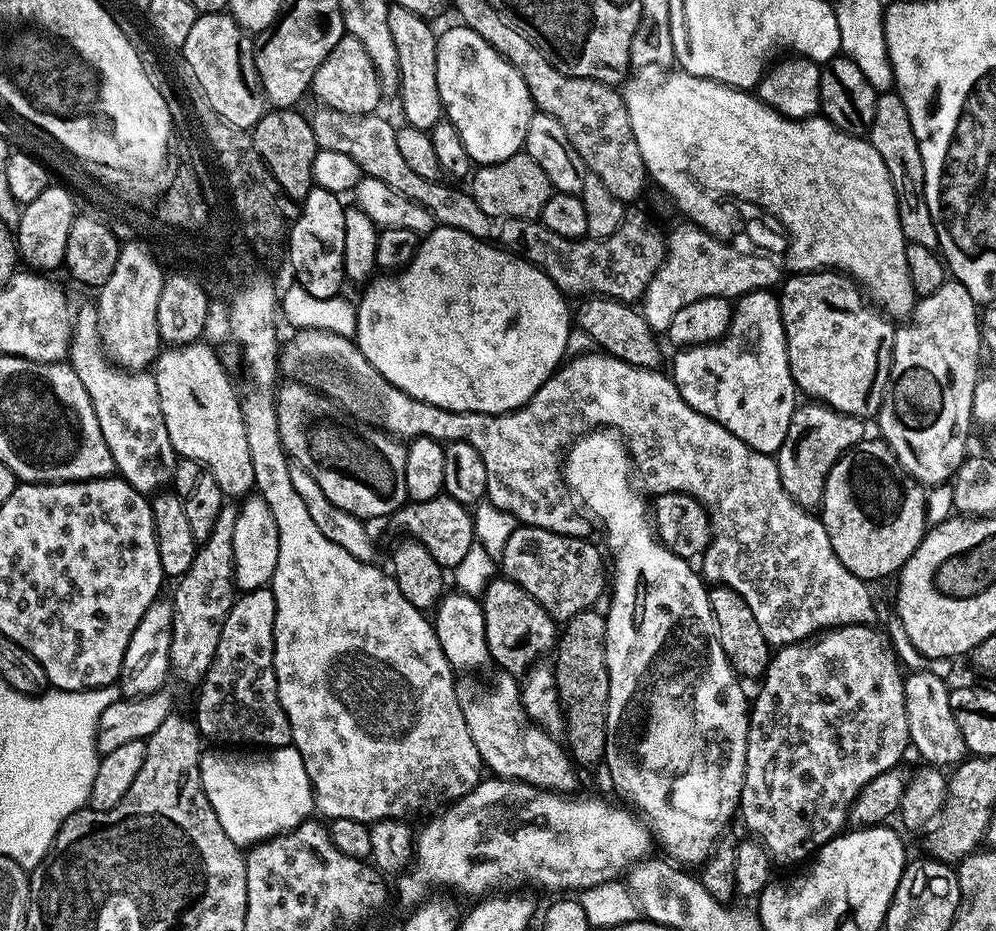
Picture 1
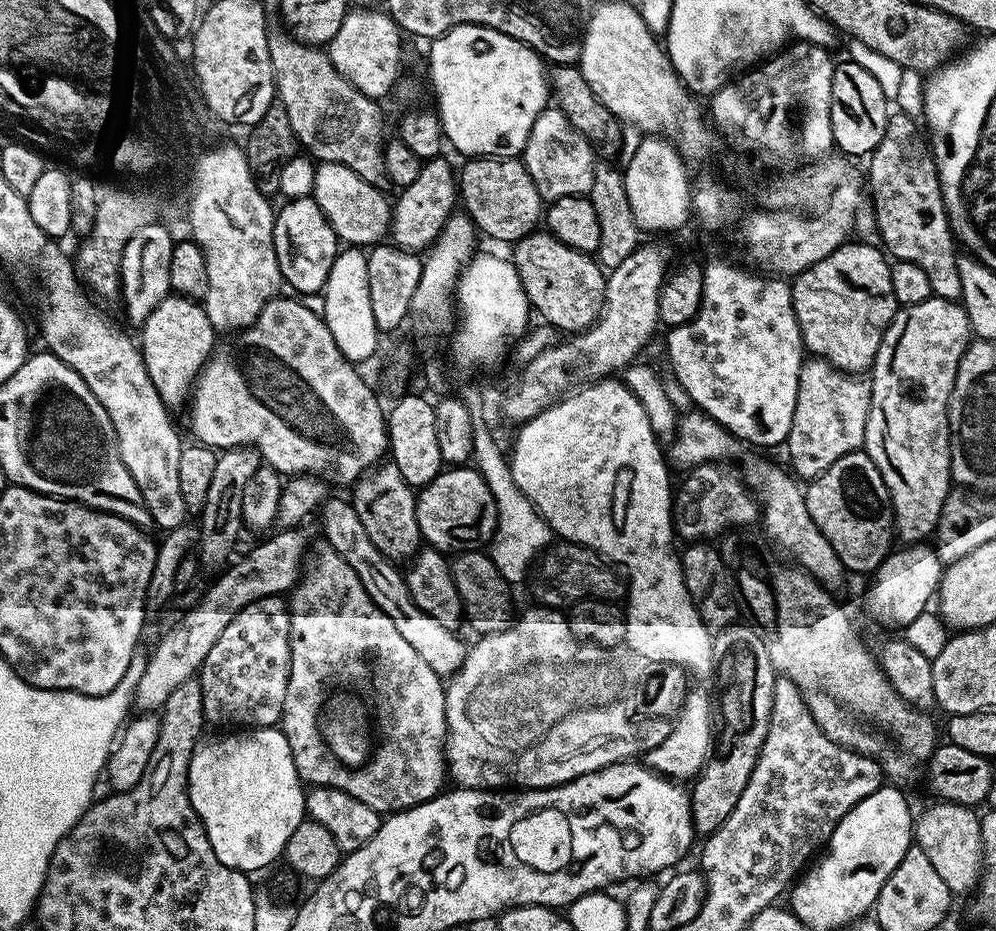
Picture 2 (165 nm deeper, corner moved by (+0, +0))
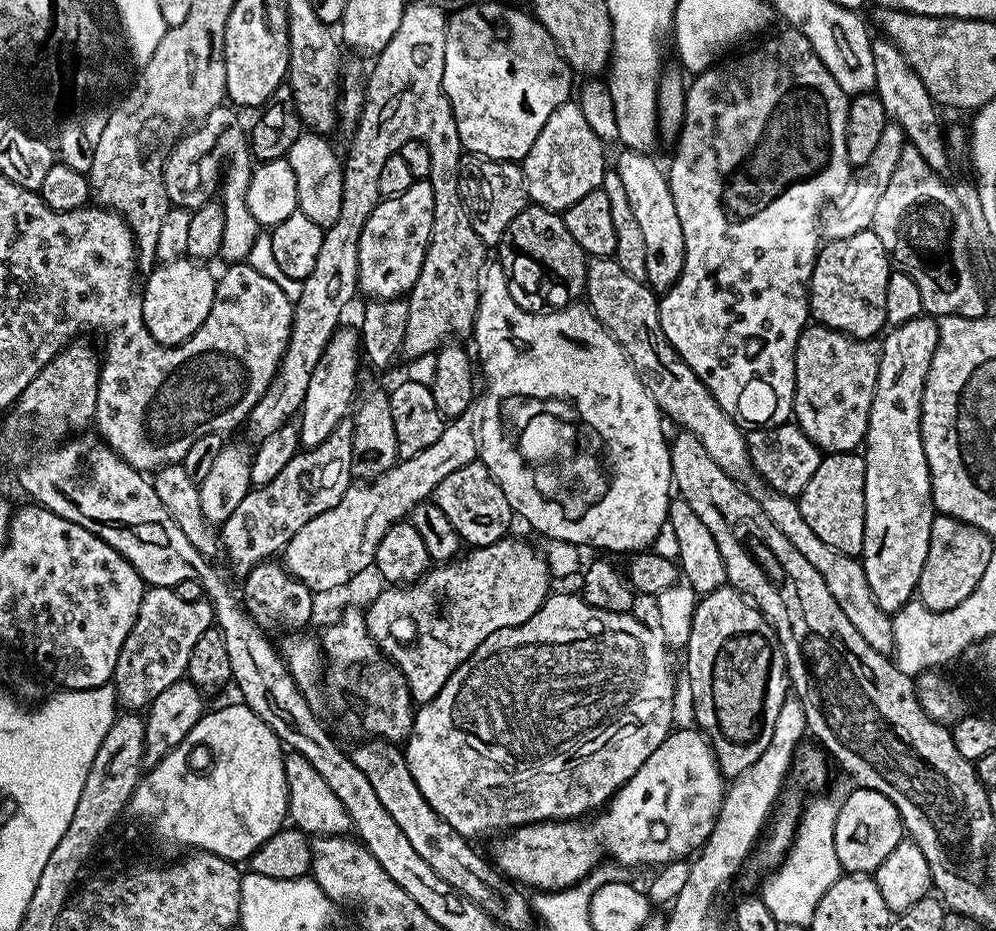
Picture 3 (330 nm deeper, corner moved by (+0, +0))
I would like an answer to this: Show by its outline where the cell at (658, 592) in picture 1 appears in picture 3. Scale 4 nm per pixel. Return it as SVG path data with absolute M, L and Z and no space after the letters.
M492 262L485 267L483 271L483 279L480 285L480 301L477 306L476 323L474 329L474 339L476 338L476 352L474 348L474 356L477 361L484 363L484 380L488 385L483 385L482 392L484 396L484 409L481 410L481 420L478 420L478 460L479 463L485 464L490 470L492 477L498 482L498 486L502 486L502 494L506 494L506 502L510 502L513 513L517 517L520 516L533 528L536 532L541 532L544 538L554 540L565 540L577 546L585 546L589 544L592 548L605 548L608 552L628 552L627 554L635 554L653 547L652 544L660 536L660 531L665 531L668 523L668 501L670 493L673 491L674 485L672 482L672 453L670 451L669 441L664 440L664 424L662 413L658 405L654 402L654 398L650 398L650 394L646 390L646 386L642 386L642 382L638 378L638 374L632 369L632 364L628 361L628 356L620 348L620 343L613 338L610 333L604 329L598 317L593 316L591 311L583 303L577 302L569 304L568 307L559 310L545 310L543 312L528 312L522 306L518 306L514 302L514 298L510 298L508 293L508 279L504 277L504 270L499 263Z

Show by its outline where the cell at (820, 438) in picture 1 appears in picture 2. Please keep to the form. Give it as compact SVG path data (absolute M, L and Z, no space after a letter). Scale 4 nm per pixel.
M805 359L800 365L794 418L790 422L786 441L788 460L793 468L791 471L801 481L811 482L826 470L830 470L830 466L834 466L838 458L861 451L866 438L866 418L870 414L871 405L872 385L867 379L844 372L828 360Z

